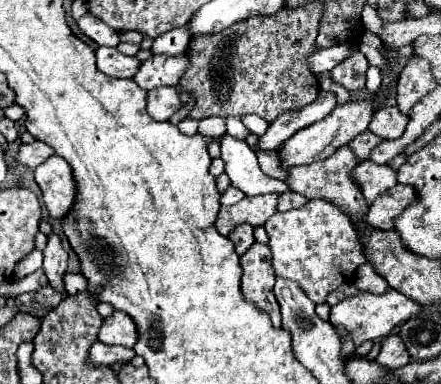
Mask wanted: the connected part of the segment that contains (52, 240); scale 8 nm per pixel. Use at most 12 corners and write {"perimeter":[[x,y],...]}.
{"perimeter":[[49,235],[43,249],[43,271],[49,285],[67,295],[63,277],[67,273],[67,253],[61,239]]}

